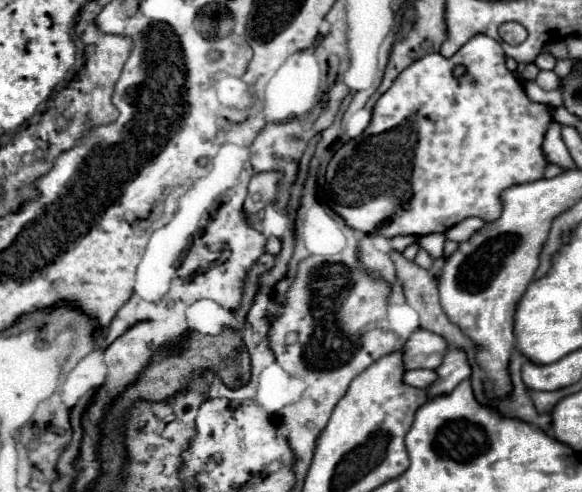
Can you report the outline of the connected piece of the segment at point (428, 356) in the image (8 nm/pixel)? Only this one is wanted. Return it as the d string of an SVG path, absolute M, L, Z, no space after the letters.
M416 331L404 343L404 367L406 369L434 369L446 355L446 339L438 339L432 331Z

